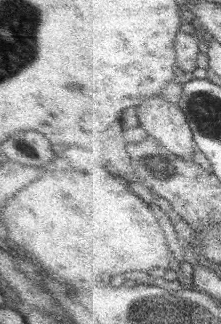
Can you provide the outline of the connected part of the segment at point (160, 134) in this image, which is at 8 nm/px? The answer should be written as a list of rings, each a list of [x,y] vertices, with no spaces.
[[[160,95],[148,97],[135,108],[140,126],[154,138],[158,138],[168,150],[182,157],[186,161],[194,162],[194,149],[198,149],[195,142],[195,133],[191,130],[191,124],[187,120],[187,114],[183,112],[179,103],[172,103],[164,100]]]

